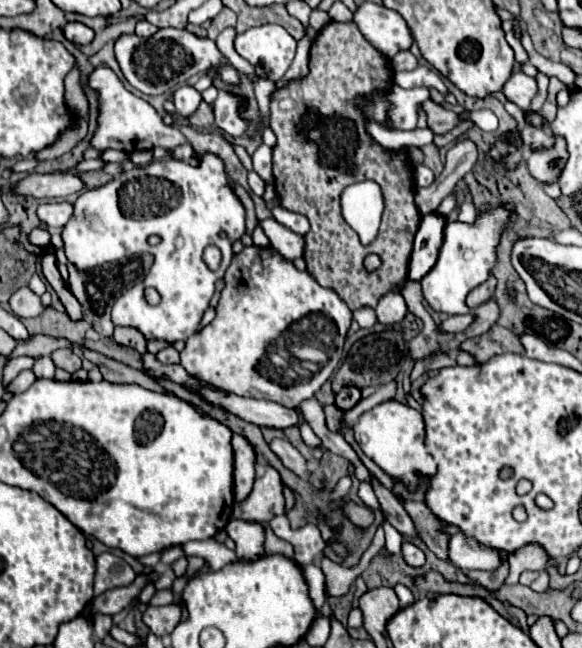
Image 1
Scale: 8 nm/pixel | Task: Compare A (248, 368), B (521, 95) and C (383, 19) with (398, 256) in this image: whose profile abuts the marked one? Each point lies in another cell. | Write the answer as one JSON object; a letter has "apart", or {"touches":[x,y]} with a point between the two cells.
{"A":{"touches":[331,289]},"B":"apart","C":{"touches":[369,42]}}

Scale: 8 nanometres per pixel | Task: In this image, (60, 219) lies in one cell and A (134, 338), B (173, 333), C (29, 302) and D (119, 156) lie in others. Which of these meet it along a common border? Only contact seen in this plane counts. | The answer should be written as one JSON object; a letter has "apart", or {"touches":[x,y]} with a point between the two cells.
{"A":"apart","B":{"touches":[69,218]},"C":"apart","D":"apart"}

